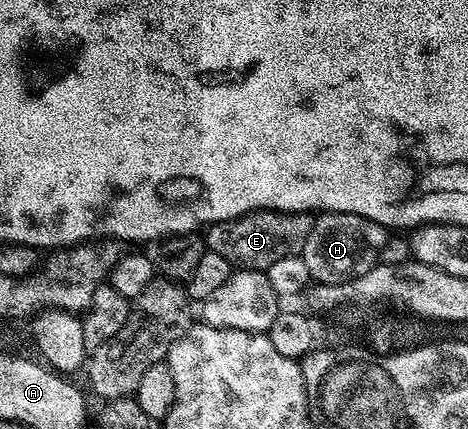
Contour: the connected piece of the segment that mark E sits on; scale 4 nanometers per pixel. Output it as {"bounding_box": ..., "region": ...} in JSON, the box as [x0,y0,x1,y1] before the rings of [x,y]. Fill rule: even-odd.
{"bounding_box":[205,210,315,272],"region":[[[249,210],[227,222],[207,225],[205,245],[212,252],[224,256],[231,267],[263,272],[284,256],[301,255],[304,244],[314,227],[315,215],[310,212],[283,213],[276,210]]]}

